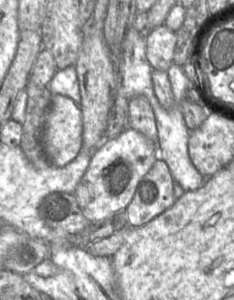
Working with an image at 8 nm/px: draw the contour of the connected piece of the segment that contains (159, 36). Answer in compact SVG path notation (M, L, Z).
M162 24L146 36L146 58L153 70L167 72L173 64L176 33Z

